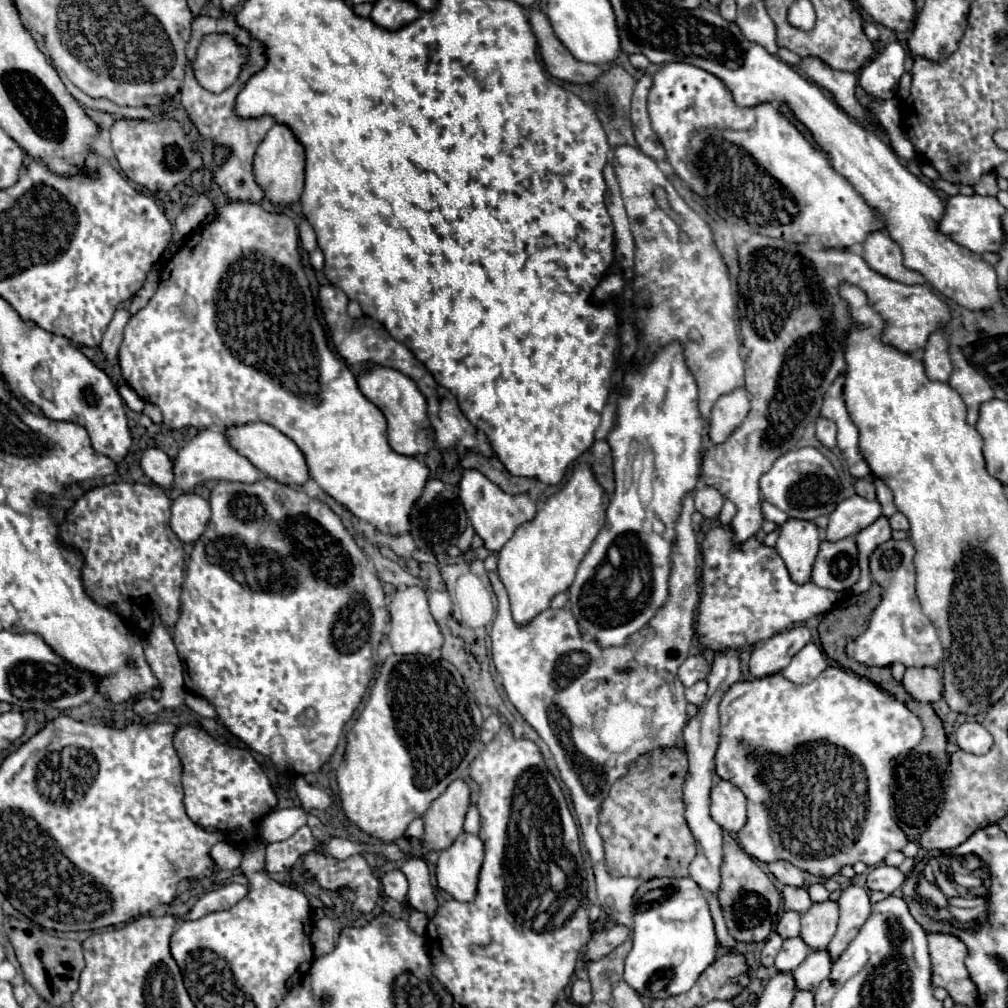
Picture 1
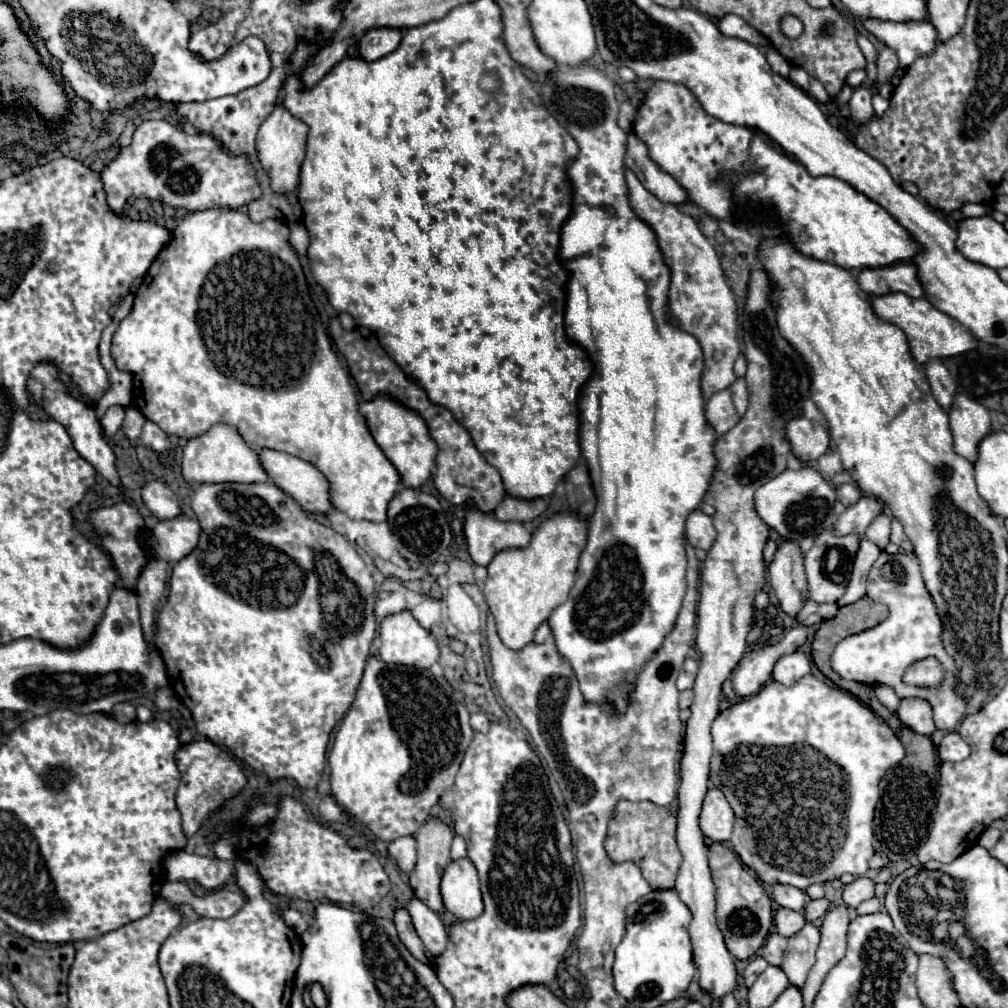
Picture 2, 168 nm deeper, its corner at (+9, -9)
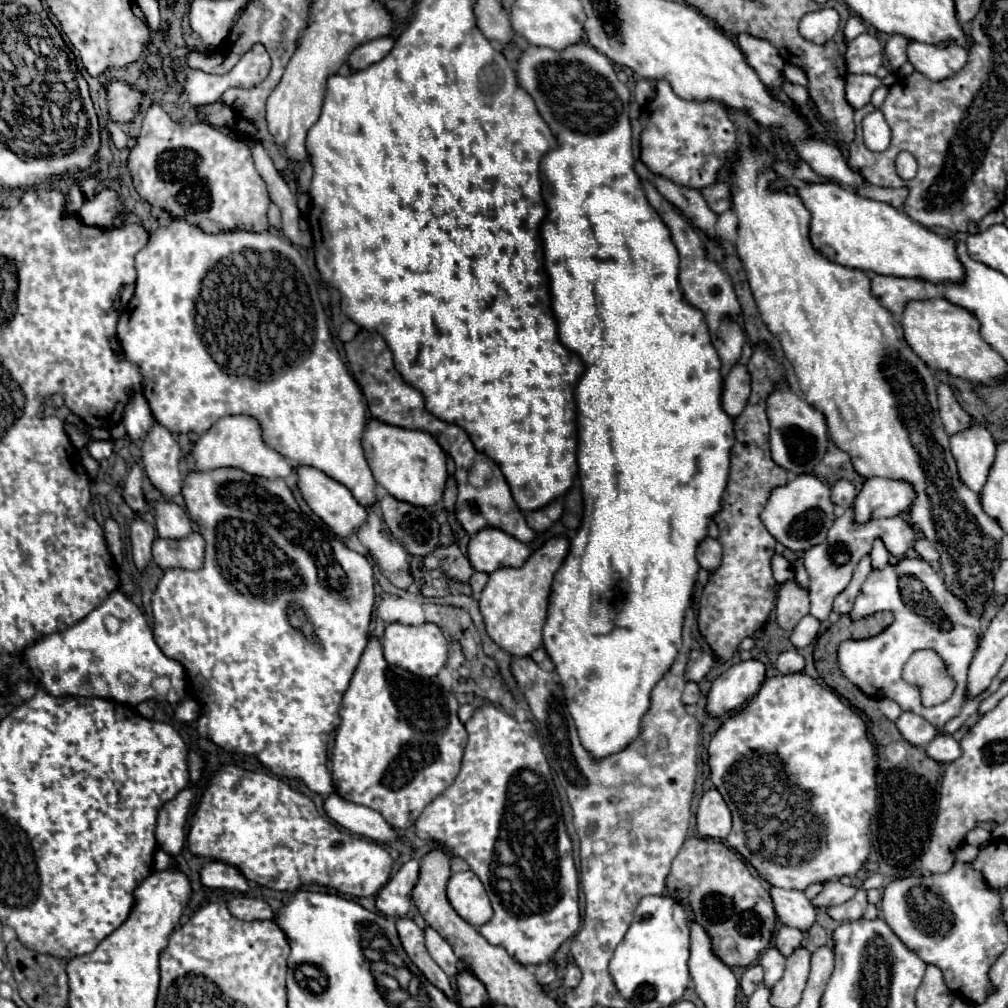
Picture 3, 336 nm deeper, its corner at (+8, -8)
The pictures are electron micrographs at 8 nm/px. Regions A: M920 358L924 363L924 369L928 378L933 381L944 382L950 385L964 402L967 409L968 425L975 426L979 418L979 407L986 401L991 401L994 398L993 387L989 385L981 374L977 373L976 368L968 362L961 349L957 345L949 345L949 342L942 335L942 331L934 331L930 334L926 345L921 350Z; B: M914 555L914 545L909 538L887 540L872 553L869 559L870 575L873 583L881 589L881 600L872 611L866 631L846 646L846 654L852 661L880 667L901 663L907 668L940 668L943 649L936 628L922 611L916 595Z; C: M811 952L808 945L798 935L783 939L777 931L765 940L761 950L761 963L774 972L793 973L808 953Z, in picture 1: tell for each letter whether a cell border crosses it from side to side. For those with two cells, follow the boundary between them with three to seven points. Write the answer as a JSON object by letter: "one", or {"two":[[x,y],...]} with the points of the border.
{"A":{"two":[[948,344],[946,349],[952,368],[947,382]]},"B":"one","C":{"two":[[784,939],[774,958],[772,968]]}}

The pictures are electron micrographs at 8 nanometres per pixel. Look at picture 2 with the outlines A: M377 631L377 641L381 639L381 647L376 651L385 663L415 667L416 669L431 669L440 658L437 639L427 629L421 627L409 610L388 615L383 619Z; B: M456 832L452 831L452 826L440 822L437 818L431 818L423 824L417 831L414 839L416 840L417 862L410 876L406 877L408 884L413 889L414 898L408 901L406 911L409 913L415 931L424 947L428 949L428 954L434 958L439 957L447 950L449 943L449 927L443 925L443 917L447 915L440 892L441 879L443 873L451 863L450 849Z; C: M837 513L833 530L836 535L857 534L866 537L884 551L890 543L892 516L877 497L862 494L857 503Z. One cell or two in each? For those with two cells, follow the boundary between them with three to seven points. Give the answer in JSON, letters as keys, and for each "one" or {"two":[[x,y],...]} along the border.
{"A":"one","B":{"two":[[414,898],[424,902],[442,917]]},"C":{"two":[[885,512],[879,514],[870,523],[863,533],[864,535]]}}

